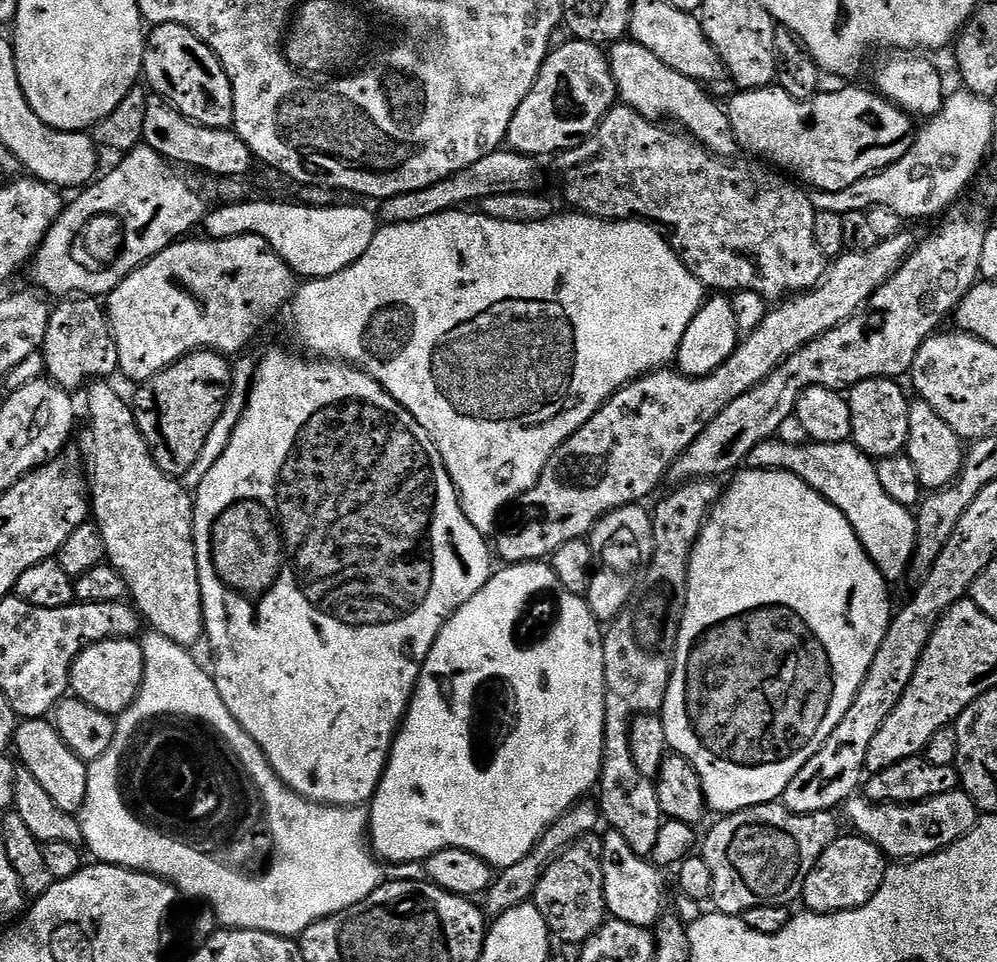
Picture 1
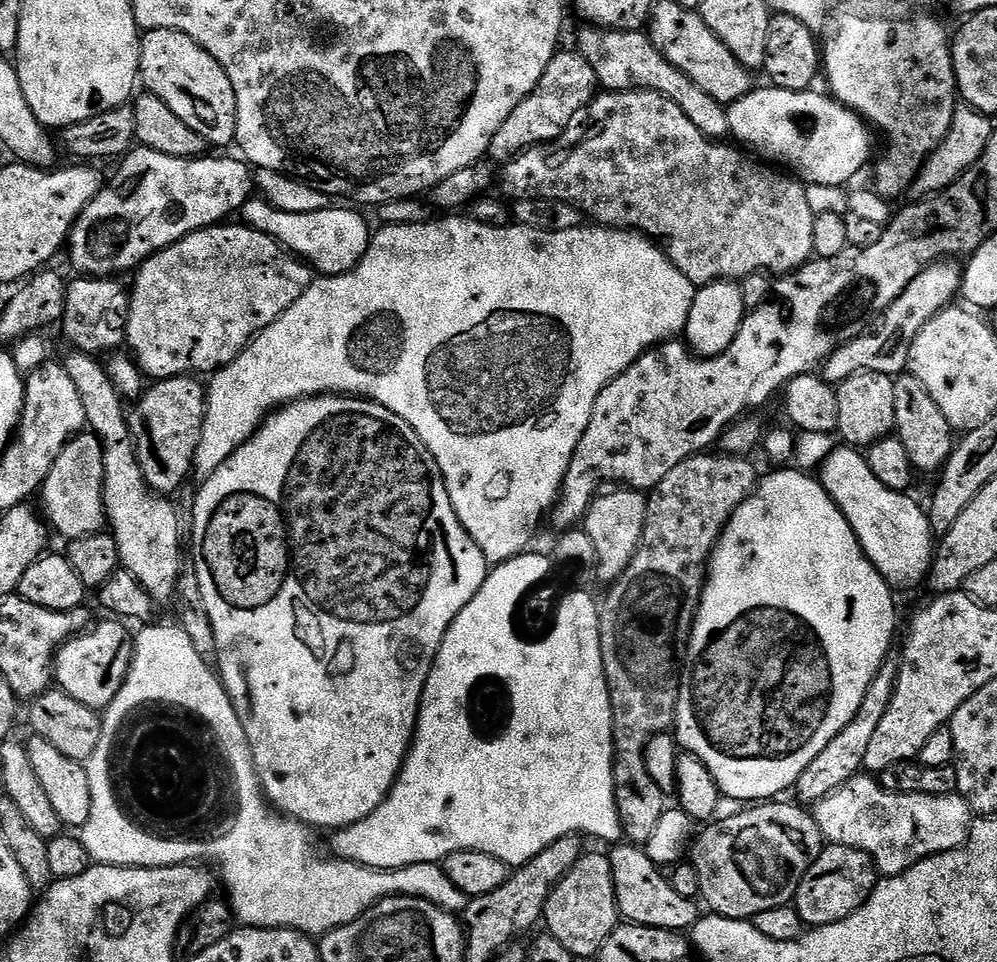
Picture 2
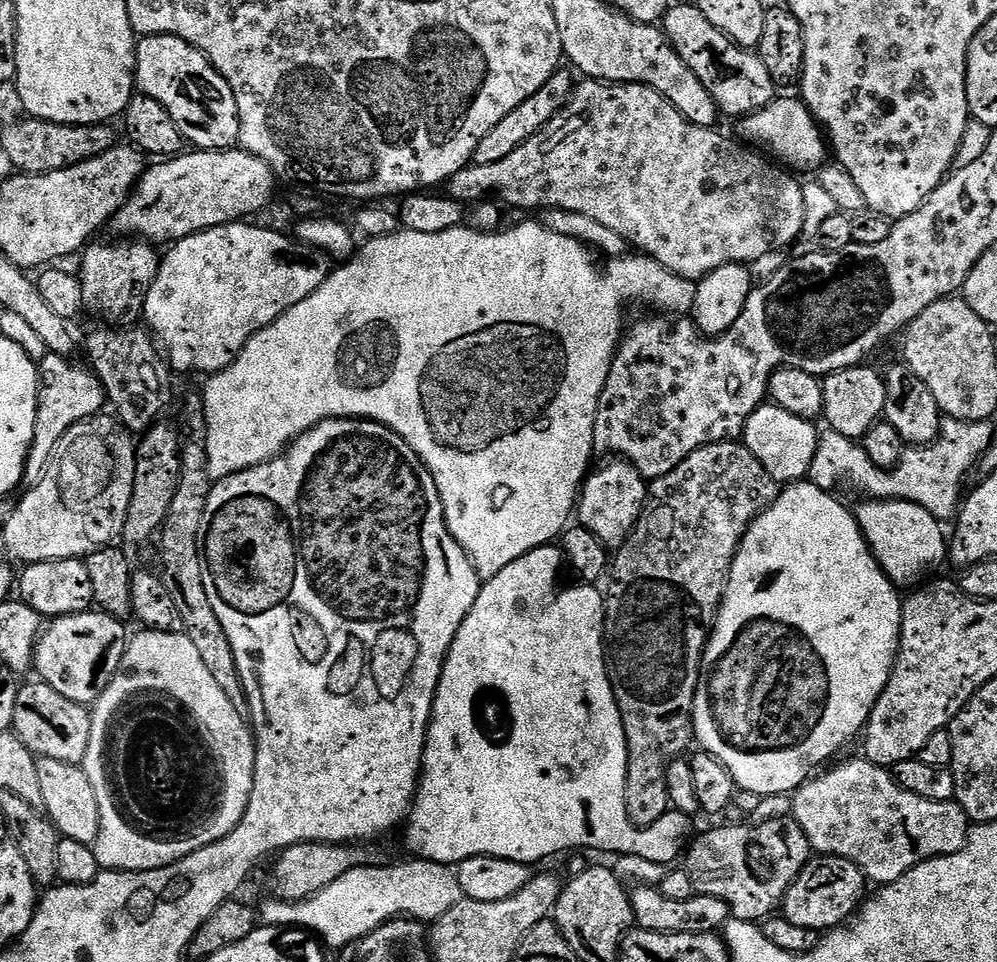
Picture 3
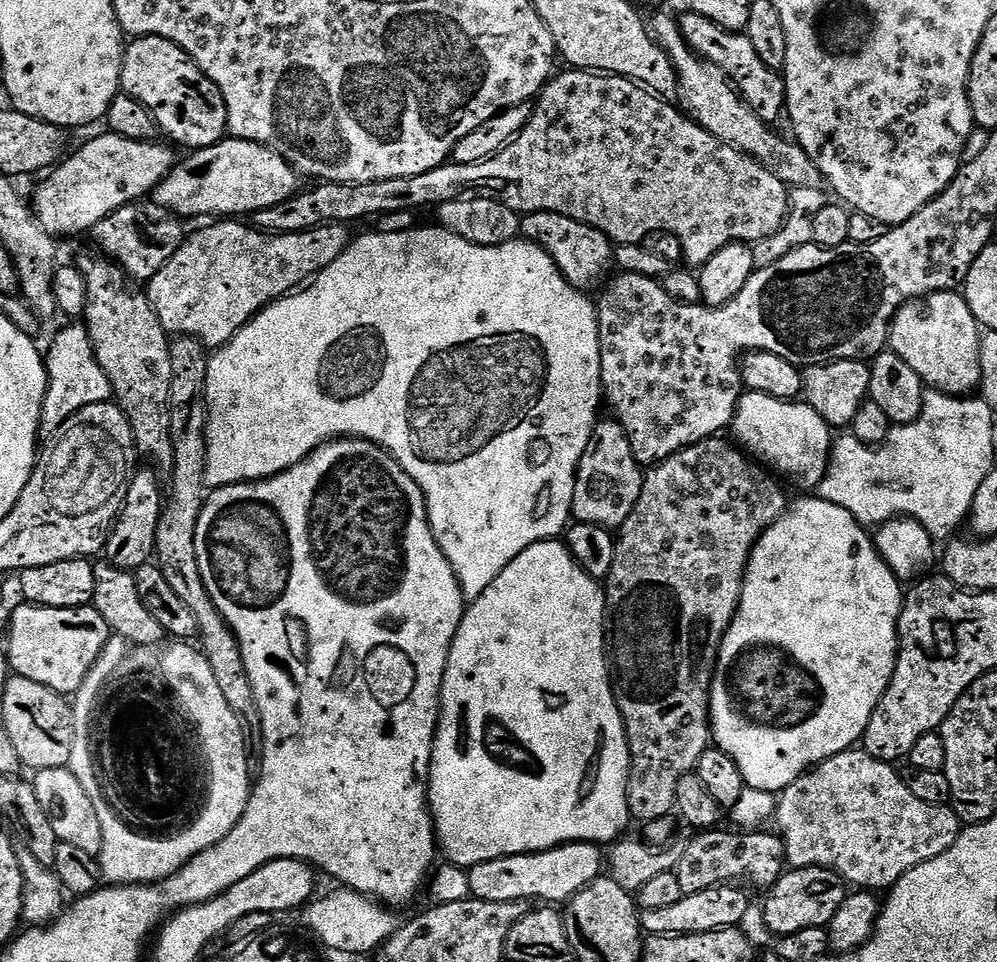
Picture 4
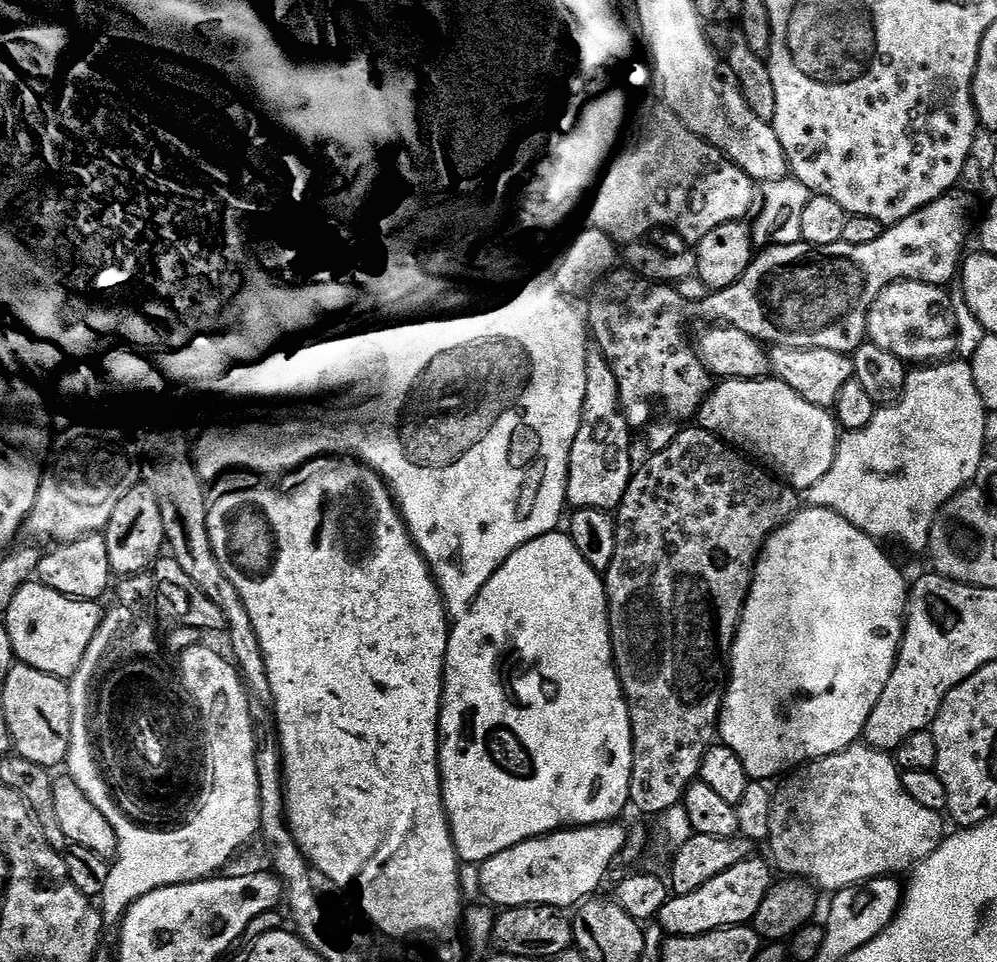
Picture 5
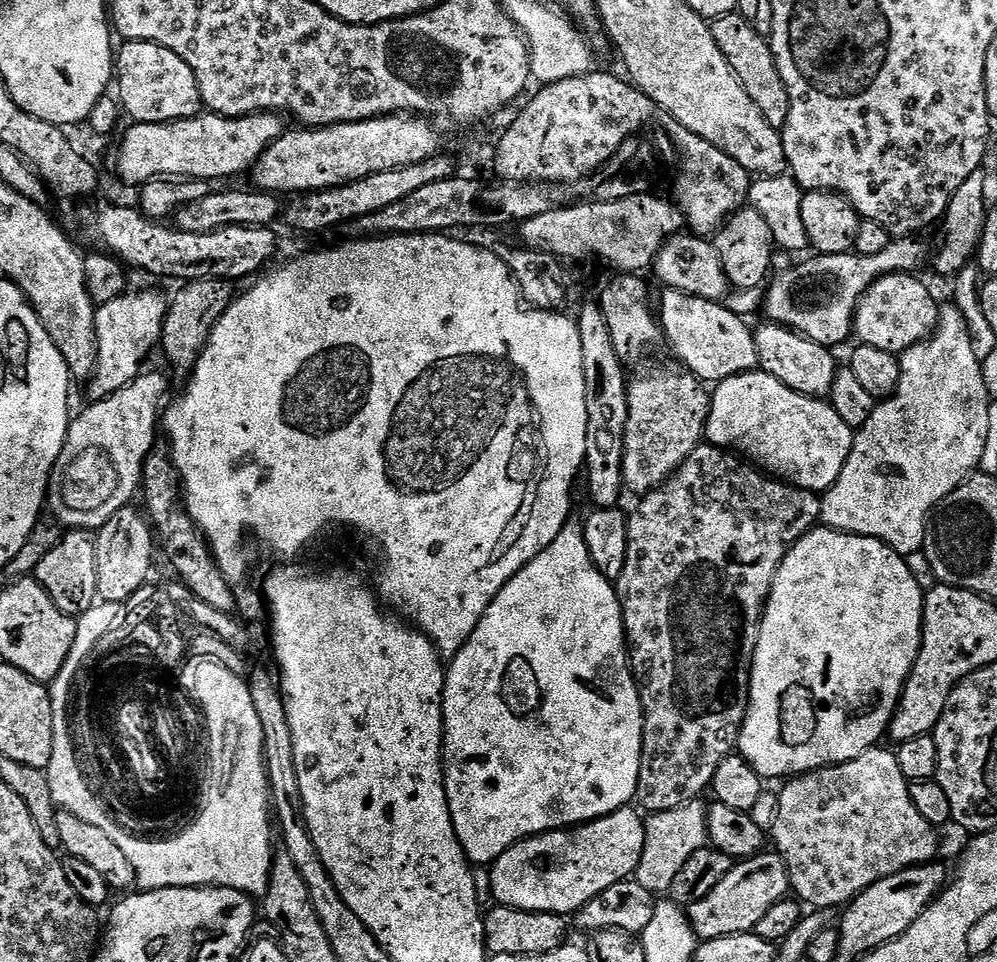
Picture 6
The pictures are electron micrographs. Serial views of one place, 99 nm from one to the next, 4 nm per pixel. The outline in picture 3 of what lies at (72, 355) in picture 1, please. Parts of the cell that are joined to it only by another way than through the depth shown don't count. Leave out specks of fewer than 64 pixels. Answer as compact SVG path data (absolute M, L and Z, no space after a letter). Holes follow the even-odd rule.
M120 238L117 244L96 244L92 242L83 249L79 257L80 268L78 275L82 286L82 298L84 307L88 312L98 312L102 316L124 316L132 307L143 301L146 286L154 282L154 278L160 269L161 253L155 252L151 243L140 238Z

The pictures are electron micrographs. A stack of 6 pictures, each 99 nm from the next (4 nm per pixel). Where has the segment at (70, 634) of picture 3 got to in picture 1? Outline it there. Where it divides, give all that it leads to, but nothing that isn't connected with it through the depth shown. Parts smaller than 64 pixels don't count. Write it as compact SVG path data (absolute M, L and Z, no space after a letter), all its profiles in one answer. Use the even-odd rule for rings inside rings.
M136 638L103 640L97 644L89 644L82 650L82 654L78 654L78 658L72 664L70 692L75 699L94 706L94 710L102 710L102 714L110 714L113 718L118 718L136 701L136 695L140 692L143 681L144 649L141 641Z

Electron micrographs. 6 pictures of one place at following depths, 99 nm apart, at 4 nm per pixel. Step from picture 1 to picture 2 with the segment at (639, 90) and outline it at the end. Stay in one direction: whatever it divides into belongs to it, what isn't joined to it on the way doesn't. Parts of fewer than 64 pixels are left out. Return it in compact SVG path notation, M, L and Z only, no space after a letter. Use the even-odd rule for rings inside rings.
M595 26L581 27L580 37L575 47L582 58L590 62L596 75L597 85L610 92L629 92L631 88L645 88L648 92L661 92L674 106L682 109L682 114L702 130L709 138L724 138L730 133L728 110L718 102L718 98L710 98L706 90L701 90L678 66L670 66L666 58L654 46L647 31L616 32L612 28L597 28Z

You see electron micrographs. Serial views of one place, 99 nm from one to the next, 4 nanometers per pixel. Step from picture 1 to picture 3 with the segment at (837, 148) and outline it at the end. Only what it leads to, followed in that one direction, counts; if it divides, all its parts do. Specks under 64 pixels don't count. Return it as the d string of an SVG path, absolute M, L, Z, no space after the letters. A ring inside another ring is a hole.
M783 96L771 100L762 110L743 117L739 121L739 139L744 142L751 142L753 145L761 144L761 146L756 146L763 149L765 153L771 154L784 166L797 164L800 168L814 167L813 169L815 169L817 166L823 165L830 149L819 122L817 122L808 107L805 106L803 100L799 98L791 100L790 97ZM748 140L753 140L753 142Z

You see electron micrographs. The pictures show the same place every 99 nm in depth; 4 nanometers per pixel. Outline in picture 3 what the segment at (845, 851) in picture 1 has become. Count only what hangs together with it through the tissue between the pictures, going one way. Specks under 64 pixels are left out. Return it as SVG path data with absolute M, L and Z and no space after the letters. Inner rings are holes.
M813 855L806 867L800 871L798 878L786 890L782 914L794 926L806 926L823 934L833 928L841 927L859 909L865 899L868 880L856 863L841 856Z

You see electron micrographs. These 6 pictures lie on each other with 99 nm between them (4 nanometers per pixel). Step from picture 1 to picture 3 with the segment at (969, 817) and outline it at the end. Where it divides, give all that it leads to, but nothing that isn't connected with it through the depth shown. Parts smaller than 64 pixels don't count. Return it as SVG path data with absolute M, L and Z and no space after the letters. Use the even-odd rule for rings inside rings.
M863 758L848 760L837 768L831 768L824 770L829 772L821 771L813 775L796 789L791 797L791 819L796 820L806 834L813 853L841 856L856 863L873 885L894 882L904 872L935 856L954 854L962 850L968 840L970 821L960 804L950 800L930 802L926 798L918 798L918 794L910 794L910 790L897 786L889 769L879 768L874 762Z

